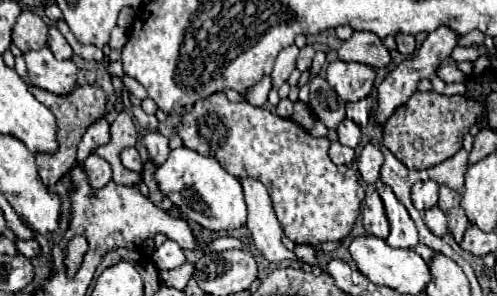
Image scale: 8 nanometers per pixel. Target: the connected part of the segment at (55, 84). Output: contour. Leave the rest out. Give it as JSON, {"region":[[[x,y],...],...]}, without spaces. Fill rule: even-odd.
{"region":[[[48,46],[24,54],[28,68],[28,84],[66,96],[76,88],[78,68],[72,60],[56,60]]]}

